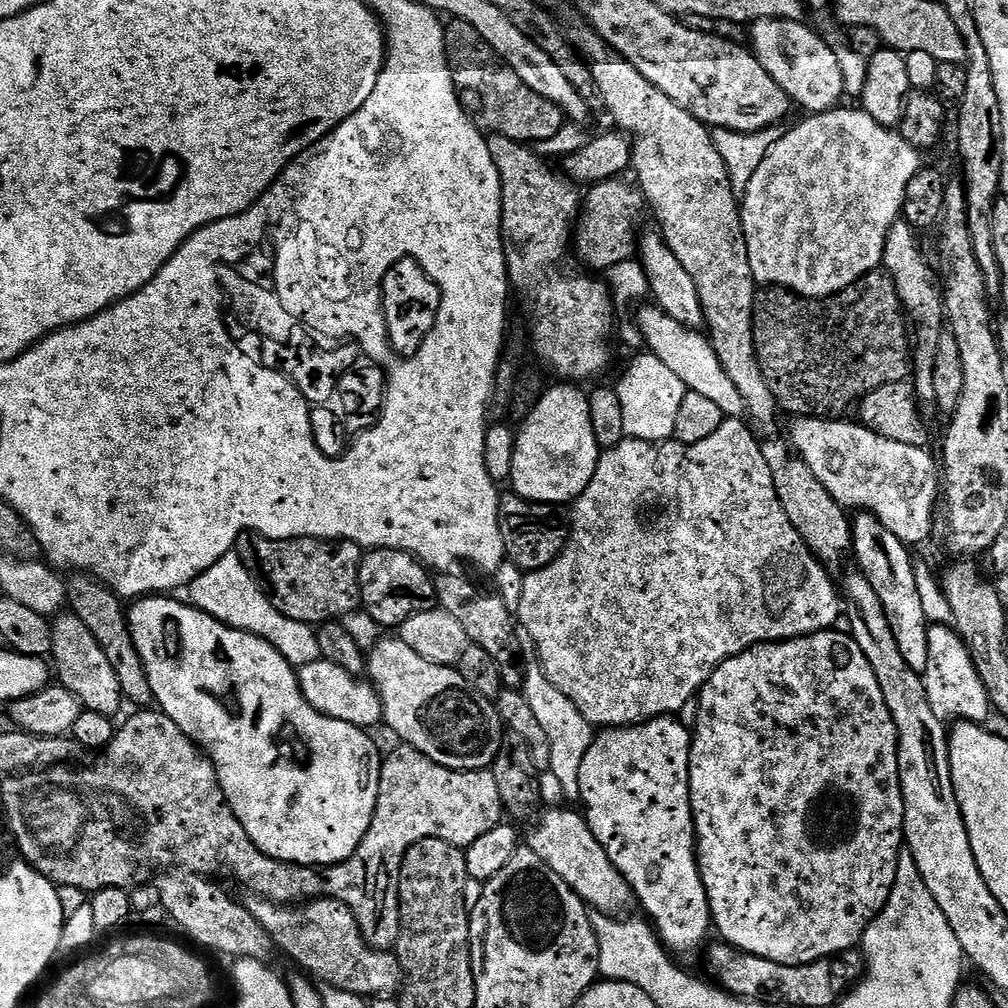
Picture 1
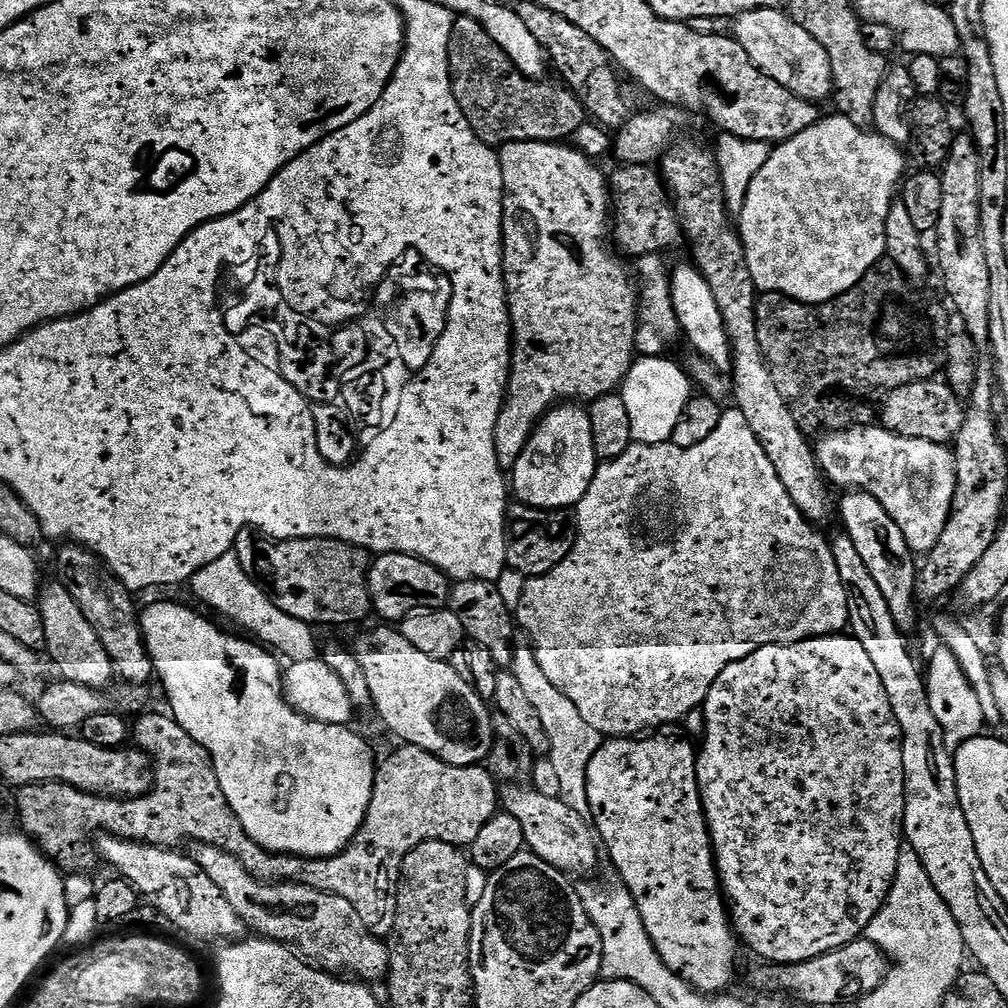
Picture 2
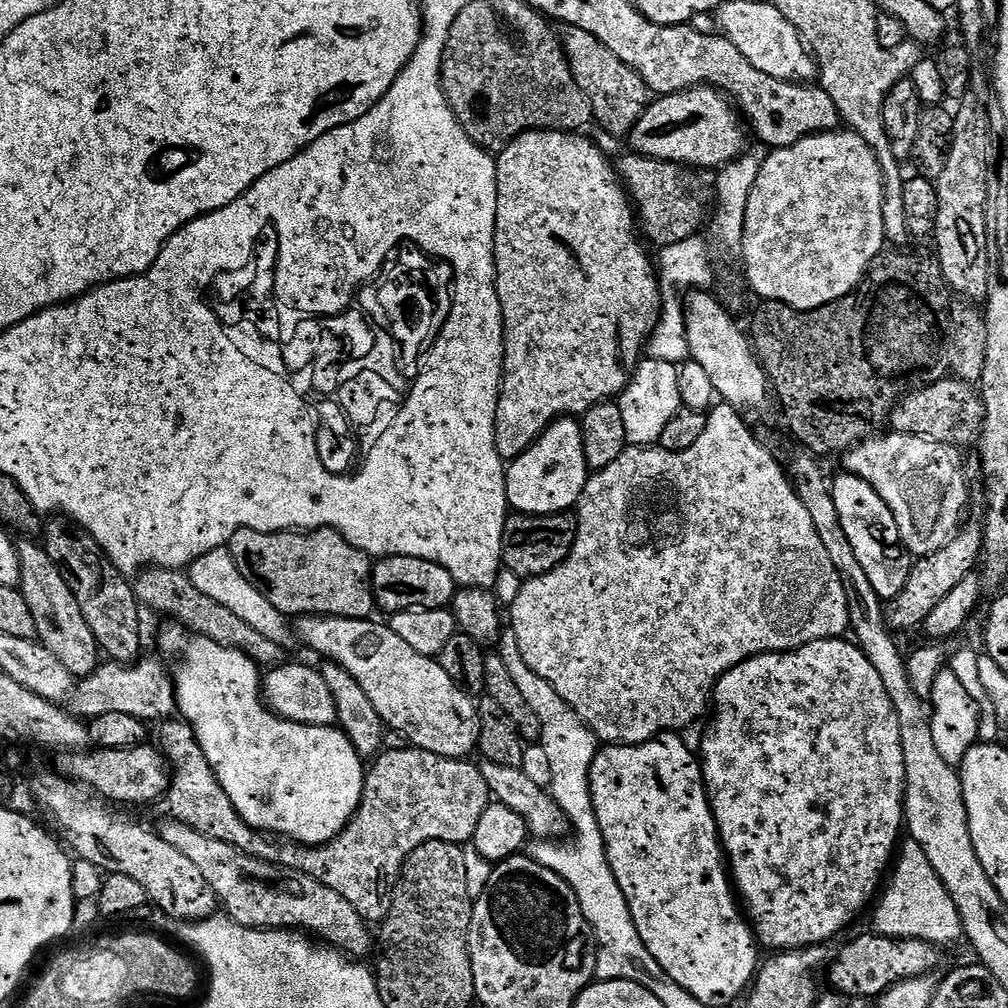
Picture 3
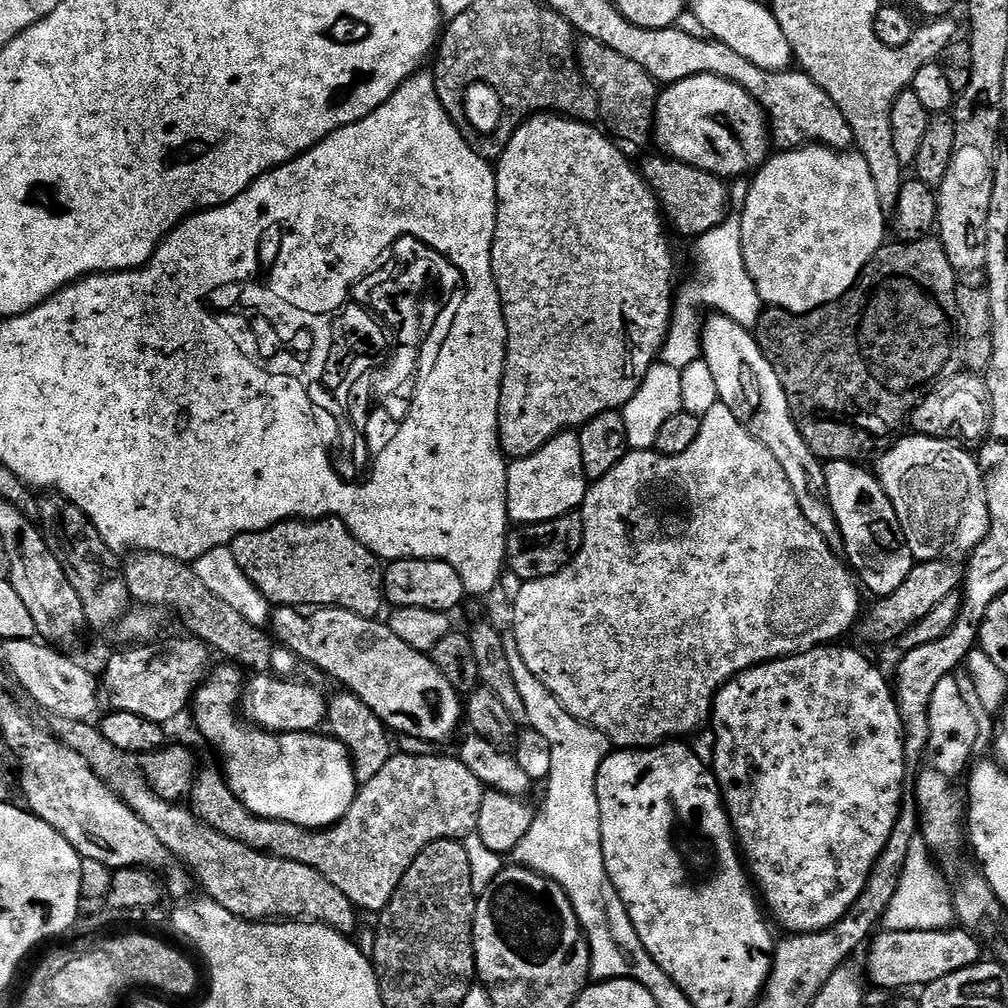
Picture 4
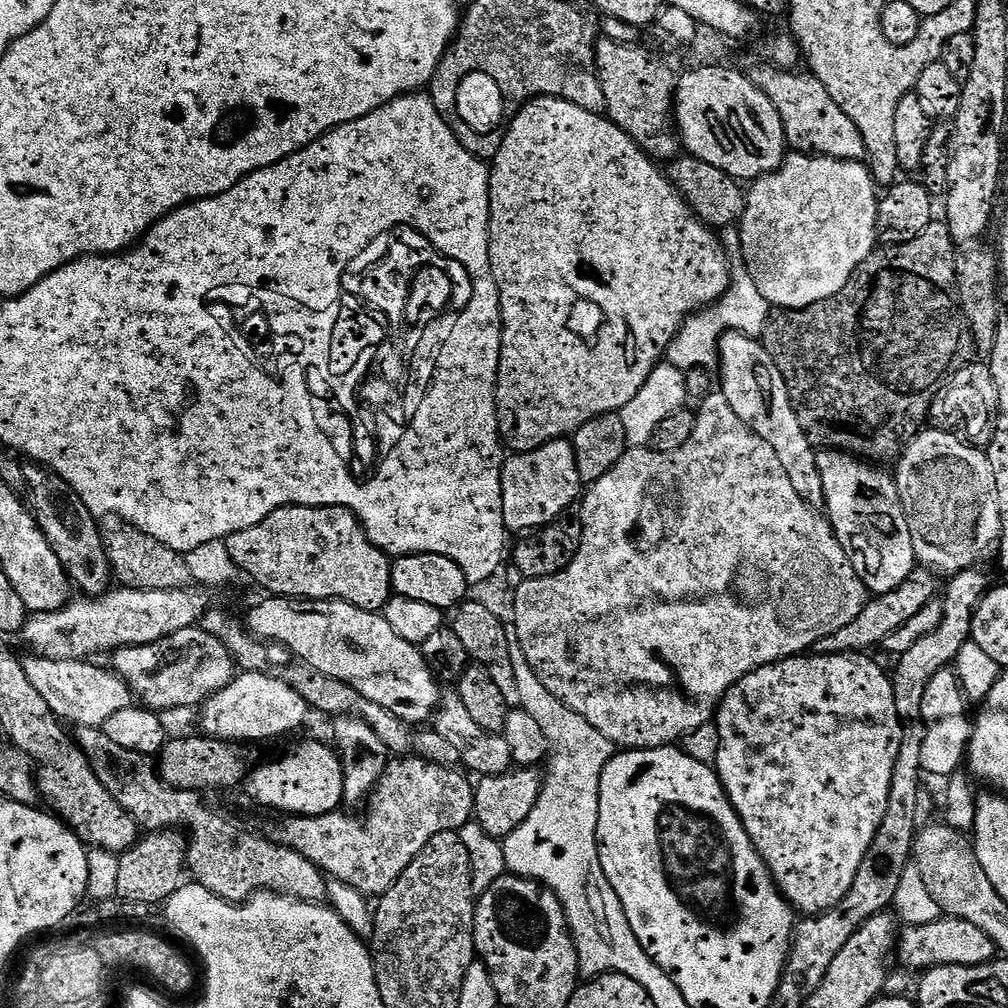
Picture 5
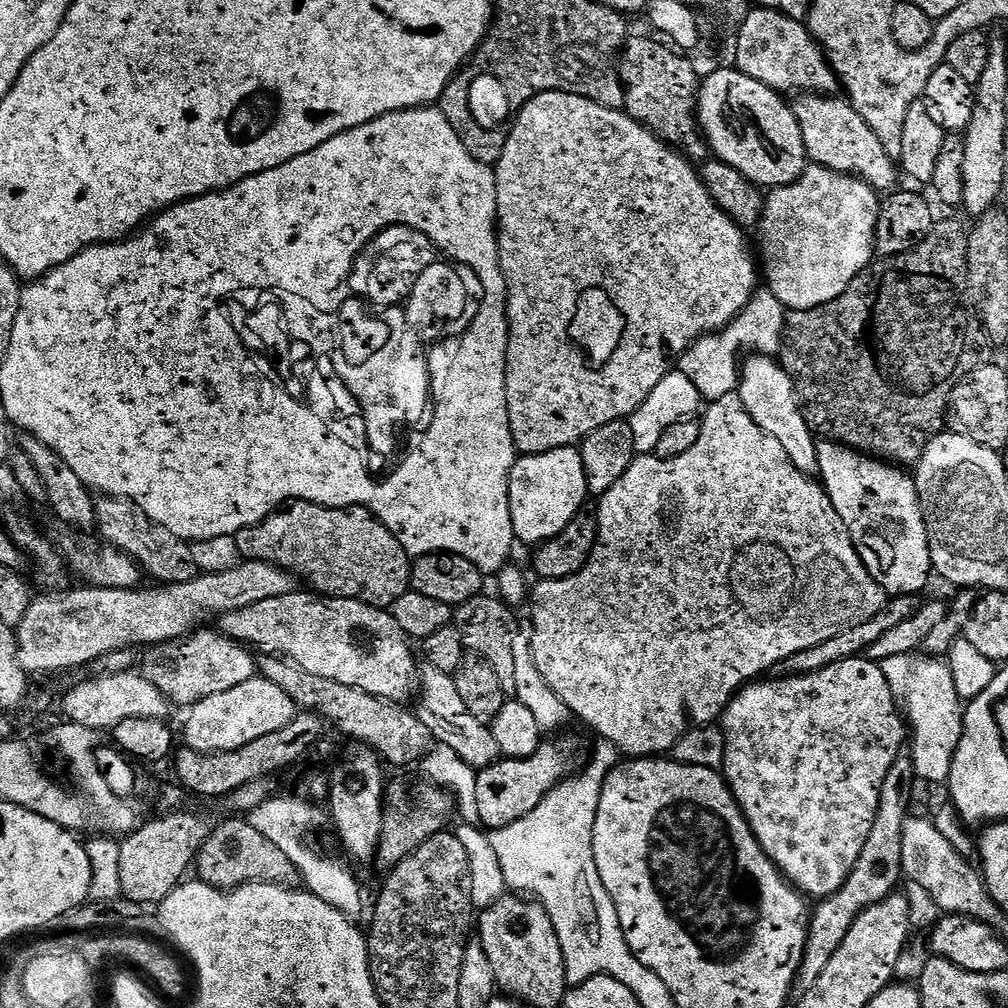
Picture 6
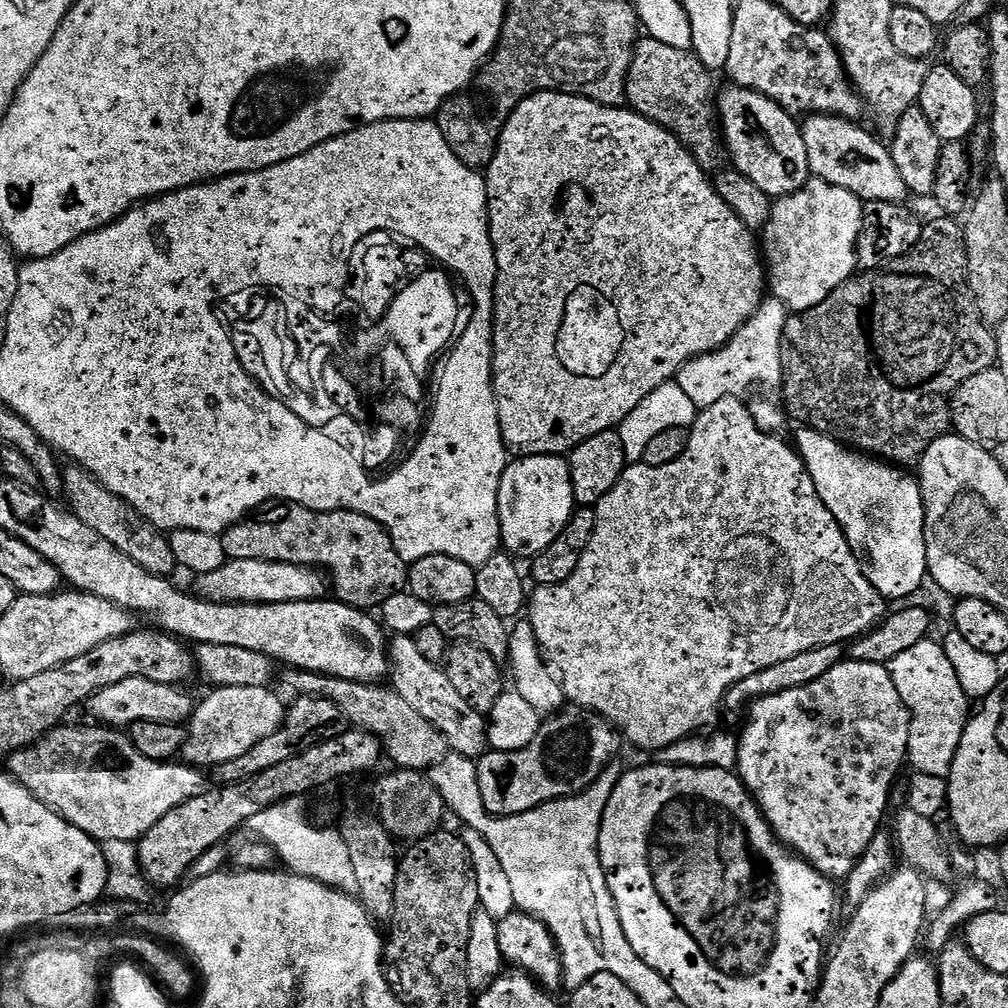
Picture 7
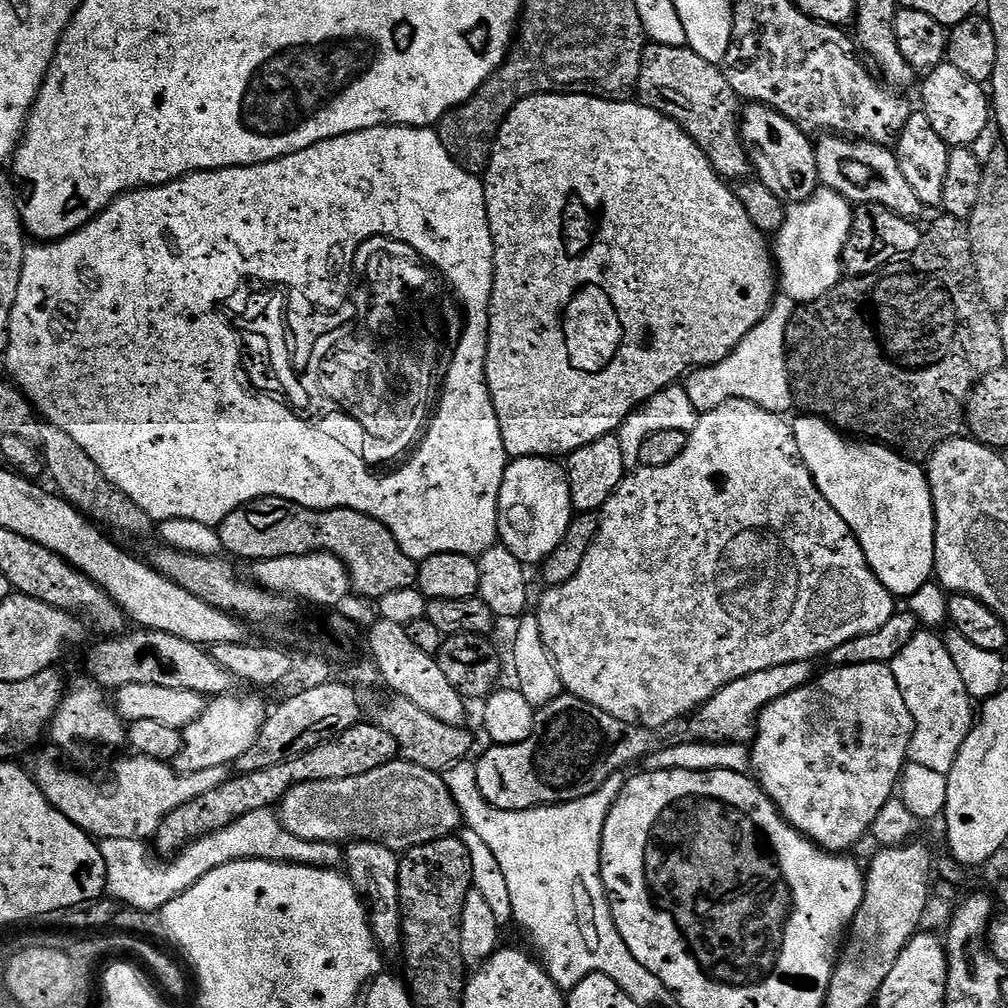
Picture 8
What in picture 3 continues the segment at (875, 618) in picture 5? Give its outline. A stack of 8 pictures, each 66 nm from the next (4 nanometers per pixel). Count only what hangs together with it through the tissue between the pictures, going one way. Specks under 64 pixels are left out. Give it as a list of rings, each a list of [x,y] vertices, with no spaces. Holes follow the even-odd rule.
[[[965,523],[960,531],[952,537],[942,550],[929,556],[921,556],[915,561],[910,570],[910,578],[906,578],[906,586],[902,586],[900,593],[893,600],[887,601],[884,609],[884,623],[893,633],[908,632],[911,628],[919,629],[930,618],[930,610],[962,582],[962,578],[973,575],[982,560],[984,546],[984,529],[979,523]]]

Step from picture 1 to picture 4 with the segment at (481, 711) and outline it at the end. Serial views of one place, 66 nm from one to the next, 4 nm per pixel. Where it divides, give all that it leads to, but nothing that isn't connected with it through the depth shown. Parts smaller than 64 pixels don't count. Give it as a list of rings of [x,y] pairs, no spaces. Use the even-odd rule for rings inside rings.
[[[304,604],[301,608],[277,607],[270,617],[270,628],[275,639],[279,643],[281,640],[294,655],[301,656],[308,664],[317,664],[326,675],[333,676],[340,686],[362,698],[362,702],[366,702],[366,706],[378,714],[384,727],[393,733],[429,740],[436,746],[439,740],[450,739],[456,727],[465,719],[466,708],[461,693],[456,692],[446,678],[442,678],[431,655],[406,646],[406,642],[402,642],[402,638],[398,638],[398,634],[394,634],[394,630],[379,619],[367,620],[350,610],[313,608],[310,604]]]

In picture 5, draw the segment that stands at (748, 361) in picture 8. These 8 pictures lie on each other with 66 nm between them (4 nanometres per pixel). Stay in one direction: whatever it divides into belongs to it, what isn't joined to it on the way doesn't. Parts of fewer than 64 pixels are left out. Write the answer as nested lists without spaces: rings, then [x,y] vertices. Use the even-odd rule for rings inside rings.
[[[743,266],[732,268],[732,286],[724,295],[722,303],[717,302],[699,312],[693,312],[681,326],[680,332],[670,342],[666,350],[667,363],[692,374],[695,368],[717,367],[720,359],[720,341],[729,332],[741,332],[743,336],[760,338],[768,331],[768,322],[774,309],[766,298],[762,298],[762,290],[754,286],[754,278],[750,278],[748,269]]]

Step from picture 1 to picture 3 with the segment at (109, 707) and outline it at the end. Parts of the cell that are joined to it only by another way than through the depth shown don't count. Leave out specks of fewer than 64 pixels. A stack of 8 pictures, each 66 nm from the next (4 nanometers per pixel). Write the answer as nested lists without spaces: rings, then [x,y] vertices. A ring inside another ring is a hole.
[[[21,539],[16,545],[16,553],[20,559],[18,587],[26,598],[26,606],[30,606],[34,614],[36,640],[50,650],[50,654],[54,654],[74,678],[91,676],[102,663],[102,653],[100,643],[94,638],[94,630],[90,630],[82,615],[82,606],[78,606],[78,598],[74,598],[74,590],[70,590],[50,554],[35,539]]]

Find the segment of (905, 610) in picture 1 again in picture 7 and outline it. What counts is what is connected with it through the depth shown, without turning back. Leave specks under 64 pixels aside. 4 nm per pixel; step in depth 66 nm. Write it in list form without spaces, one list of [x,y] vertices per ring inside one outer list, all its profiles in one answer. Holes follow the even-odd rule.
[[[807,426],[801,427],[799,430],[801,432],[797,434],[796,440],[794,439],[794,447],[795,447],[796,451],[800,453],[801,458],[803,458],[805,466],[808,467],[808,473],[810,474],[810,478],[814,482],[814,486],[818,490],[818,494],[822,498],[822,502],[826,505],[826,507],[828,507],[828,509],[830,510],[830,514],[834,514],[834,518],[836,519],[836,521],[842,527],[844,527],[844,533],[846,534],[846,538],[848,539],[848,541],[850,542],[850,546],[854,550],[854,554],[858,558],[858,562],[862,566],[862,570],[866,574],[866,578],[870,582],[870,586],[874,586],[874,590],[878,590],[878,594],[880,596],[883,596],[885,601],[888,601],[888,602],[892,602],[892,600],[900,600],[900,601],[896,601],[896,602],[907,601],[904,599],[906,599],[907,596],[914,595],[915,592],[918,591],[919,588],[923,586],[924,580],[925,580],[925,584],[926,584],[926,577],[928,576],[928,559],[926,558],[926,533],[924,531],[924,499],[922,498],[922,490],[920,489],[919,479],[917,479],[917,477],[915,475],[907,476],[907,474],[904,473],[907,471],[905,471],[905,469],[903,467],[893,466],[891,463],[885,462],[879,458],[873,458],[867,454],[861,454],[859,451],[853,450],[851,447],[848,447],[848,446],[841,444],[840,441],[835,440],[833,438],[833,436],[827,436],[825,434],[825,432],[816,432],[813,430],[813,428],[810,428]]]

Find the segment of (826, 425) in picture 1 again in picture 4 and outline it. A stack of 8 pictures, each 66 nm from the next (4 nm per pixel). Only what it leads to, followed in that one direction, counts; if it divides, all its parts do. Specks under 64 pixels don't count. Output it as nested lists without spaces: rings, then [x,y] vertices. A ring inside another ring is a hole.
[[[915,434],[899,440],[879,453],[874,475],[898,514],[913,557],[917,561],[943,560],[956,558],[959,552],[971,554],[990,526],[979,459],[964,449],[967,447],[950,440]]]

